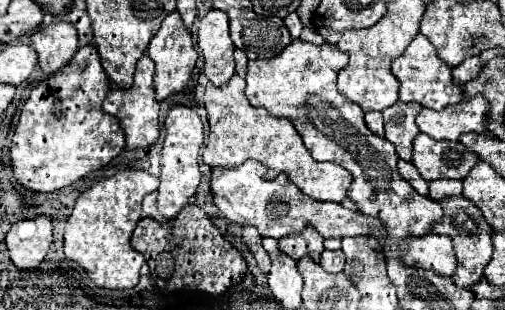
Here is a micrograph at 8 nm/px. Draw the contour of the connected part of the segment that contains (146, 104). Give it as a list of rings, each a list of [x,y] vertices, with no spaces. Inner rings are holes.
[[[147,54],[137,62],[133,86],[129,90],[121,90],[121,88],[113,86],[113,90],[103,100],[103,110],[119,120],[119,126],[125,132],[129,150],[149,148],[157,142],[157,138],[159,138],[159,104],[153,100],[153,64]]]

